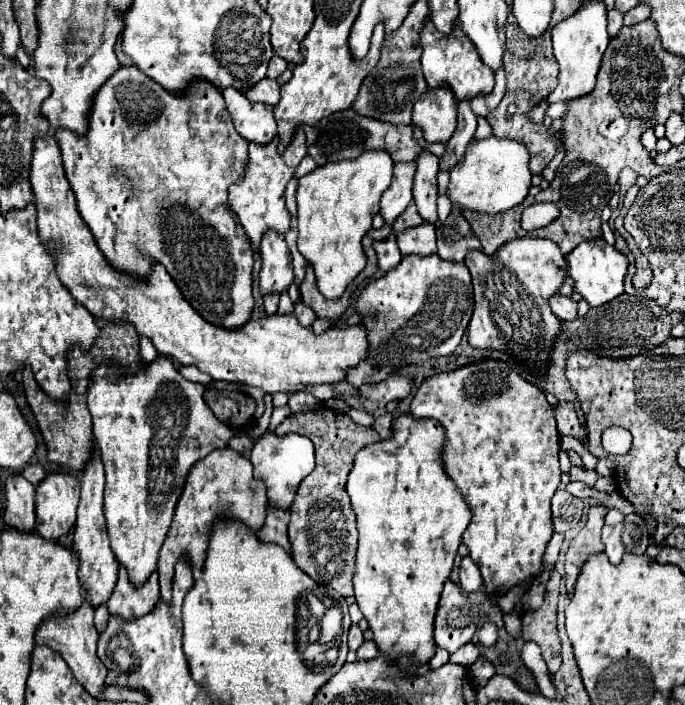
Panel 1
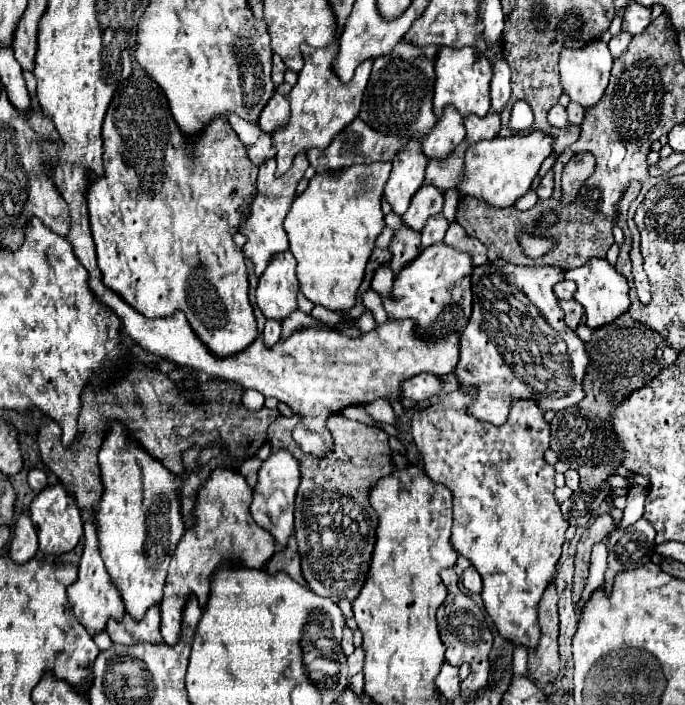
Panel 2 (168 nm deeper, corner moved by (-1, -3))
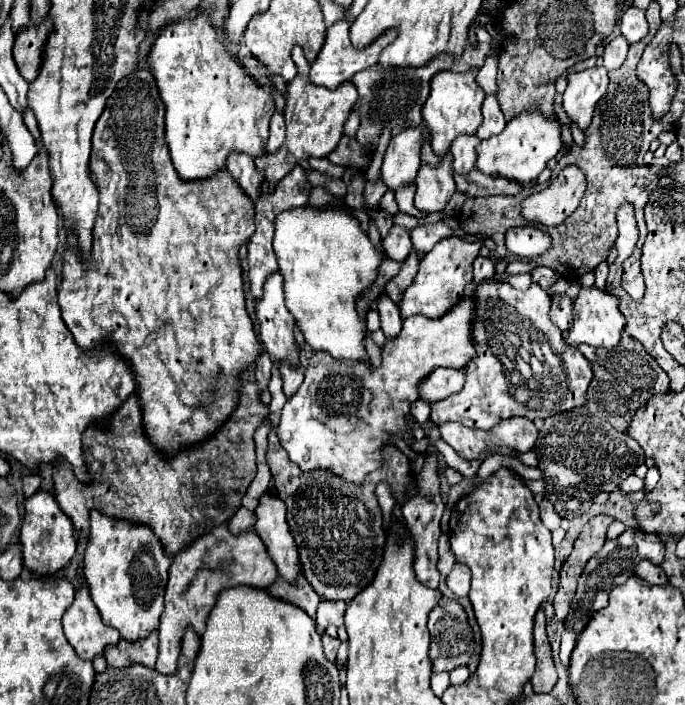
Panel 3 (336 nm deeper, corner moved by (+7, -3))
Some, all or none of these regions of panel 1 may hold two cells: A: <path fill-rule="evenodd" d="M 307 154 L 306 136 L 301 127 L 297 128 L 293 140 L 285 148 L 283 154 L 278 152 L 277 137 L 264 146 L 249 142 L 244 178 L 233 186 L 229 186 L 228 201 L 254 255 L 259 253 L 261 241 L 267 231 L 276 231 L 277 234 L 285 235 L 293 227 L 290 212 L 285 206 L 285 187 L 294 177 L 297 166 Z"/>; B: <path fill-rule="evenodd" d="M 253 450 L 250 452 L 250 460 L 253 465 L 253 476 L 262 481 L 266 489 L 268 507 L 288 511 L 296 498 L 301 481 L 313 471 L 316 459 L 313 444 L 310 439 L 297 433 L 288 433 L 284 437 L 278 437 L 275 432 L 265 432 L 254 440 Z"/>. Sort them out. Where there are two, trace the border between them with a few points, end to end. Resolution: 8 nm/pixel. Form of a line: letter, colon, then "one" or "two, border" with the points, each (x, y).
A: one
B: one

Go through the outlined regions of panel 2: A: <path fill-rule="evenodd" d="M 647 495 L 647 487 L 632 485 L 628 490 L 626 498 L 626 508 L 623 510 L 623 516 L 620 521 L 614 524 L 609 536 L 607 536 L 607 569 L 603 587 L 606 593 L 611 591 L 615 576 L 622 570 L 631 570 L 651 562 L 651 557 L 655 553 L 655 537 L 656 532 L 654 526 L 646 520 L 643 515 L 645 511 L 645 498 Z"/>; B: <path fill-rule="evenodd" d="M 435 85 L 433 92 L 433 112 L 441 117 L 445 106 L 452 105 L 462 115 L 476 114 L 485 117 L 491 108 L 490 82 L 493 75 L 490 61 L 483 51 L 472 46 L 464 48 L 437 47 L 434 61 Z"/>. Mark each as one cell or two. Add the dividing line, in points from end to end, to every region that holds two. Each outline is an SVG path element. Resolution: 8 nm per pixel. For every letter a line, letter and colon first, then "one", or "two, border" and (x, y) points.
A: two, border (643, 517), (625, 527), (614, 528)
B: one

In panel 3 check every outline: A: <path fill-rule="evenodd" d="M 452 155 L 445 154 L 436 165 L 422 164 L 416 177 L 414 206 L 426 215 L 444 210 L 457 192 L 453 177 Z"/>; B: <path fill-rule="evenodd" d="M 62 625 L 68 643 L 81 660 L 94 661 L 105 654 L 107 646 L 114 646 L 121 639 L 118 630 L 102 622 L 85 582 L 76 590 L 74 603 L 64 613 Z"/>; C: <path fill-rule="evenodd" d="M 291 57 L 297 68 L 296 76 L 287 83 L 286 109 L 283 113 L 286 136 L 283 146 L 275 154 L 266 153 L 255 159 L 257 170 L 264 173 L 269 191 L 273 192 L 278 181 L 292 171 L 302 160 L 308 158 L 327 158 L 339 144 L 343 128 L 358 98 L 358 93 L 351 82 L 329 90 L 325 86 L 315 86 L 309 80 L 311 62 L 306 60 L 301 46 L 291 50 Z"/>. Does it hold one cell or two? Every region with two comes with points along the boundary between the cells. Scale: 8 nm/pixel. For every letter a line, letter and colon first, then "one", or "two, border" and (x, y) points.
A: one
B: one
C: one

